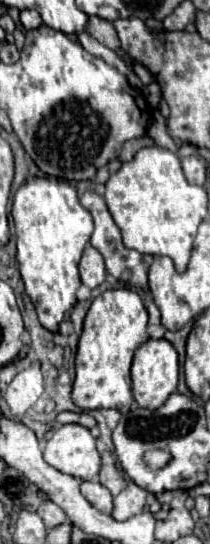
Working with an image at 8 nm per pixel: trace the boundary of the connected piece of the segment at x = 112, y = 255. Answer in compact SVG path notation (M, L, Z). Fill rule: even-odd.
M85 192L81 196L81 204L91 212L93 220L95 220L95 232L91 234L91 246L99 250L99 254L103 256L105 260L105 268L107 268L107 274L111 274L113 278L129 284L129 286L135 286L135 288L141 288L143 292L149 292L149 286L147 286L147 270L153 262L153 258L149 254L141 254L137 250L127 250L123 246L123 240L121 240L121 230L117 228L117 224L113 222L109 210L107 210L107 204L105 200L95 194L95 192Z

